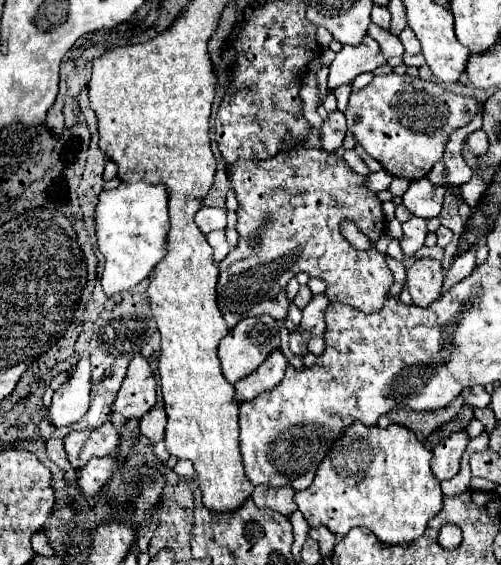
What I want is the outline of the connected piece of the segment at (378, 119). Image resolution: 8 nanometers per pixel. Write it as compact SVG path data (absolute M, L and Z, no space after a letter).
M392 72L374 76L366 88L352 92L344 114L356 142L362 144L386 172L408 180L420 180L446 152L448 136L466 126L474 118L478 106L480 102L472 96L460 96L444 90L440 84Z

